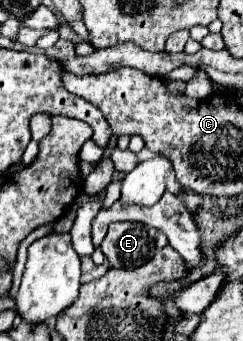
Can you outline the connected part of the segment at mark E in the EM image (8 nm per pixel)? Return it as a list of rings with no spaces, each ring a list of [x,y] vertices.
[[[112,222],[100,246],[112,268],[134,270],[146,264],[156,250],[156,232],[140,222]]]

